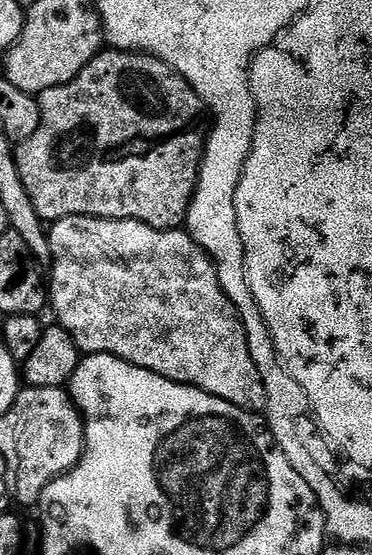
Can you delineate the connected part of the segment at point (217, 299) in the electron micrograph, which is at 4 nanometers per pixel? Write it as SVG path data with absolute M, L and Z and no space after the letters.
M73 216L63 218L60 222L50 227L49 237L51 239L51 278L49 274L49 306L55 309L54 321L62 326L65 332L79 345L84 355L89 354L112 354L137 368L145 368L149 372L161 375L183 386L192 386L203 390L207 394L217 396L229 404L248 412L259 412L267 405L265 388L261 376L257 372L257 364L253 364L253 356L247 351L247 337L243 334L243 323L239 320L231 301L223 294L219 286L219 276L214 262L209 255L201 249L186 229L177 230L154 230L137 220L128 218L86 218Z

